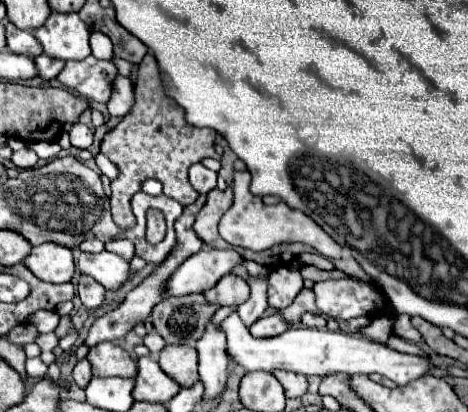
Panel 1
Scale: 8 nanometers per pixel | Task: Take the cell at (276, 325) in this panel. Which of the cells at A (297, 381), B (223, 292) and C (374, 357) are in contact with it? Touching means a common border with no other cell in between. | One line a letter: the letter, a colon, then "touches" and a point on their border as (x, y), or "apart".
A: apart
B: apart
C: touches (266, 337)

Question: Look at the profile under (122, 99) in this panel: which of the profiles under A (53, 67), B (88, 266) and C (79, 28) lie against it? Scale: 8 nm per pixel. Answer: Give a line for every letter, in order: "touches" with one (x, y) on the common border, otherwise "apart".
A: apart
B: apart
C: apart

